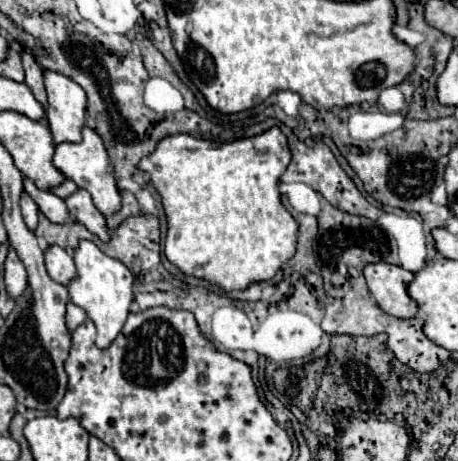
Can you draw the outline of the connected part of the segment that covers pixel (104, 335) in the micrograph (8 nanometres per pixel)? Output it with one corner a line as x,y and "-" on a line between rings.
79,241
79,247
73,253
73,261
77,265
77,277
69,281
69,297
75,305
85,309
87,317
97,327
95,345
105,349
113,343
113,339
121,333
125,319
133,301
133,273
119,261
105,255
93,241

